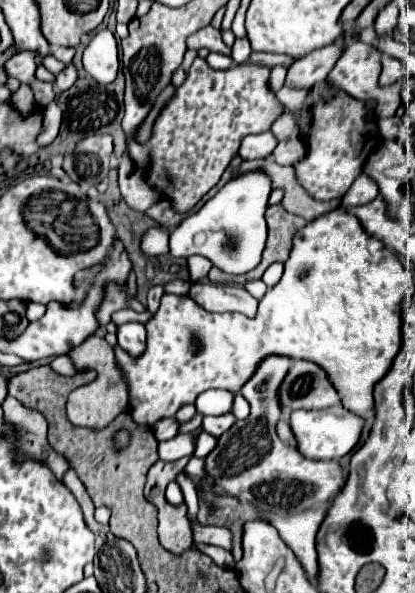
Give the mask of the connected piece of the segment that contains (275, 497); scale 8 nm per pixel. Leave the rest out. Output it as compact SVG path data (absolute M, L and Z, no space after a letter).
M269 356L259 364L255 376L243 386L241 394L251 402L251 416L247 420L237 420L227 432L223 432L217 438L217 446L205 456L205 472L207 478L211 478L211 486L215 494L225 494L233 496L241 502L251 502L259 510L265 512L275 512L279 516L291 516L303 510L313 508L315 504L325 504L339 492L343 486L343 474L345 470L333 460L309 460L305 458L297 448L291 448L283 444L275 432L275 424L281 418L281 408L279 408L279 384L283 382L283 374L287 374L287 368L291 366L291 360L285 356Z

